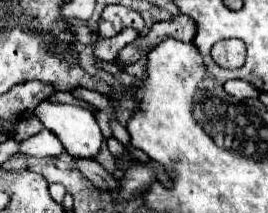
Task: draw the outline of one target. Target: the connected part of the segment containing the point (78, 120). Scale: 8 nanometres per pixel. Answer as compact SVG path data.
M42 101L34 115L42 125L54 133L64 149L74 157L94 157L102 145L102 133L88 109L64 103Z

